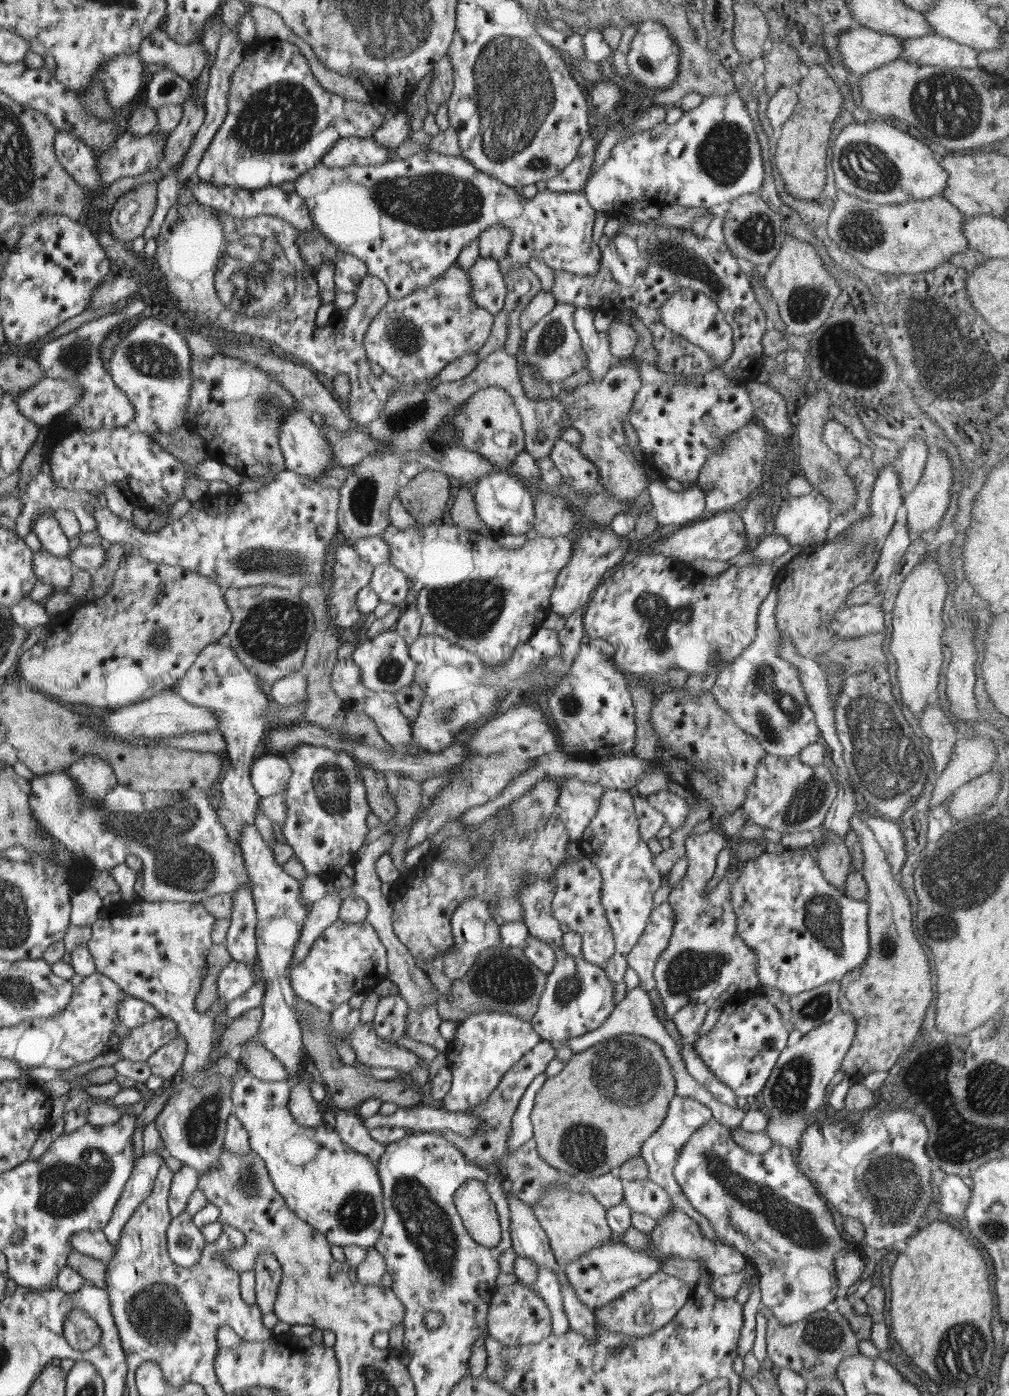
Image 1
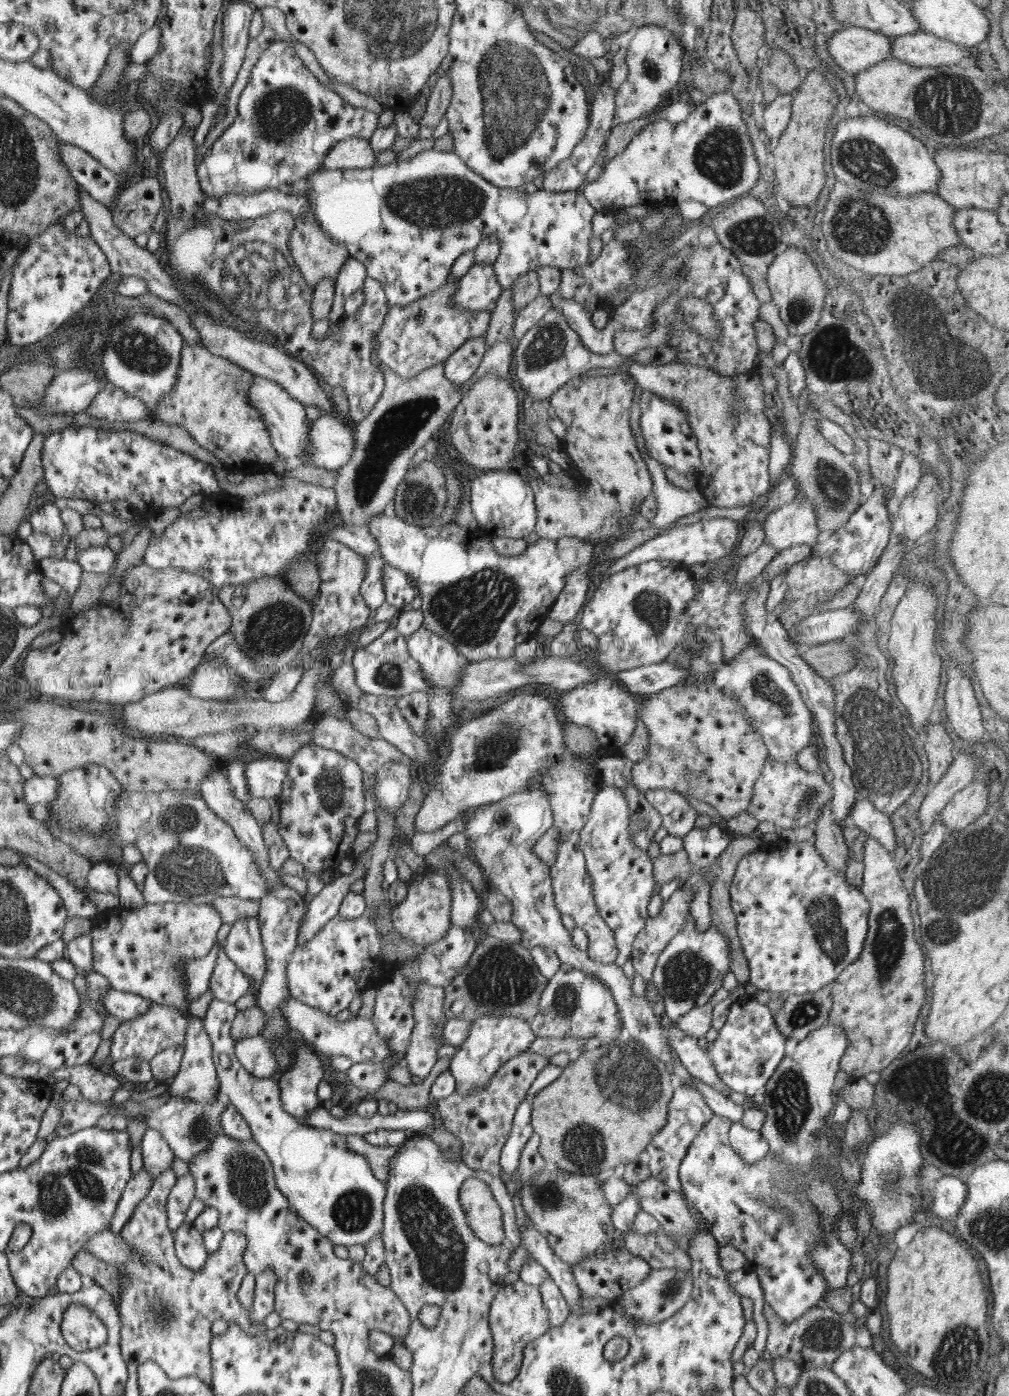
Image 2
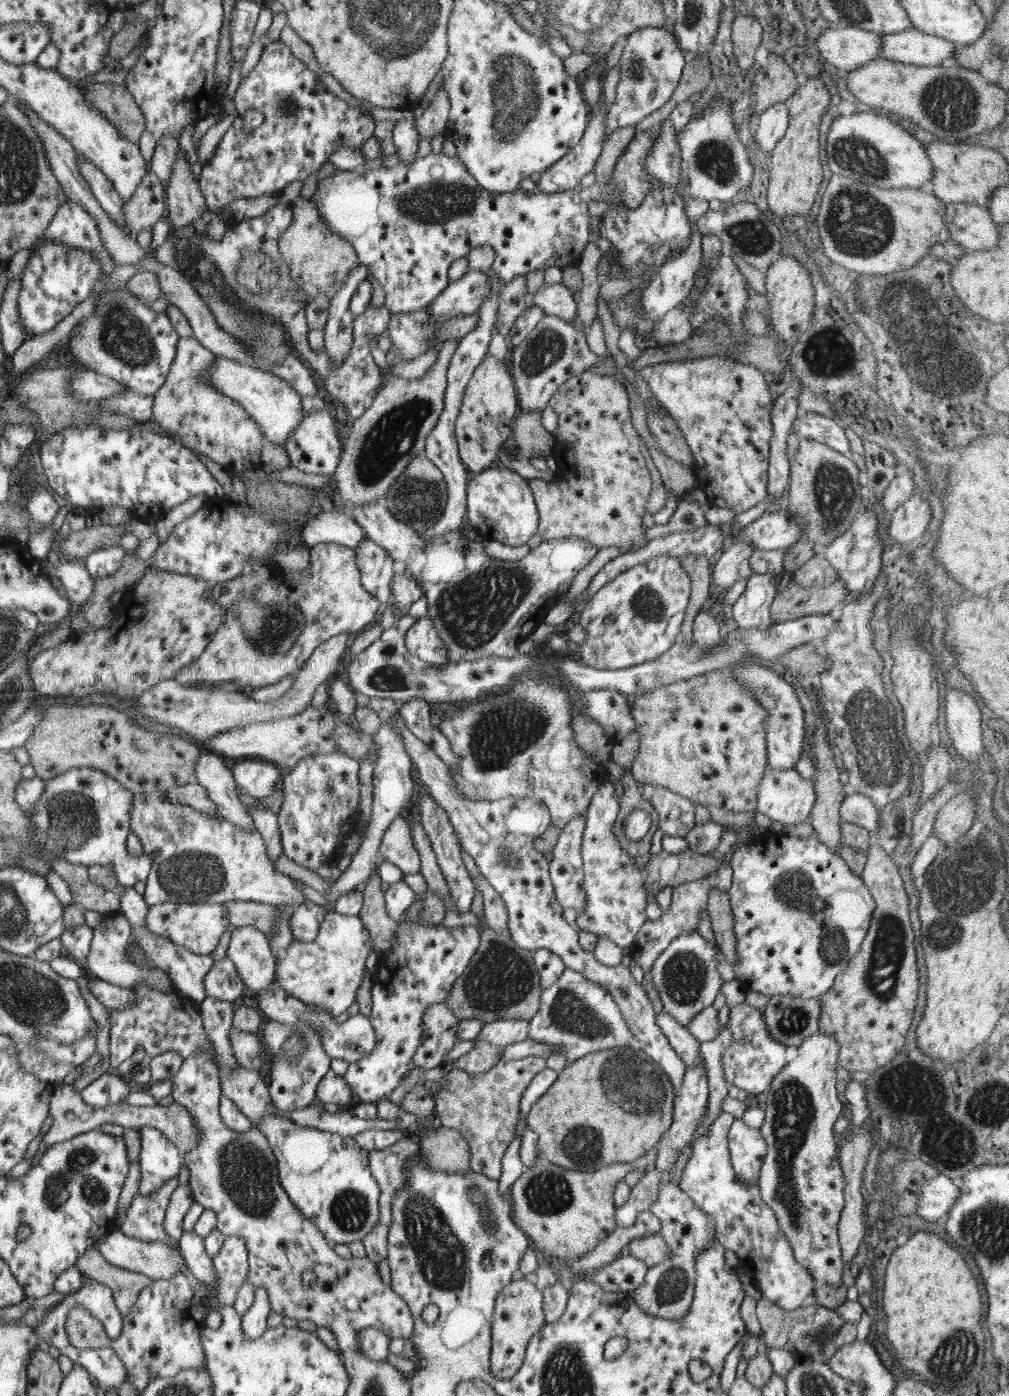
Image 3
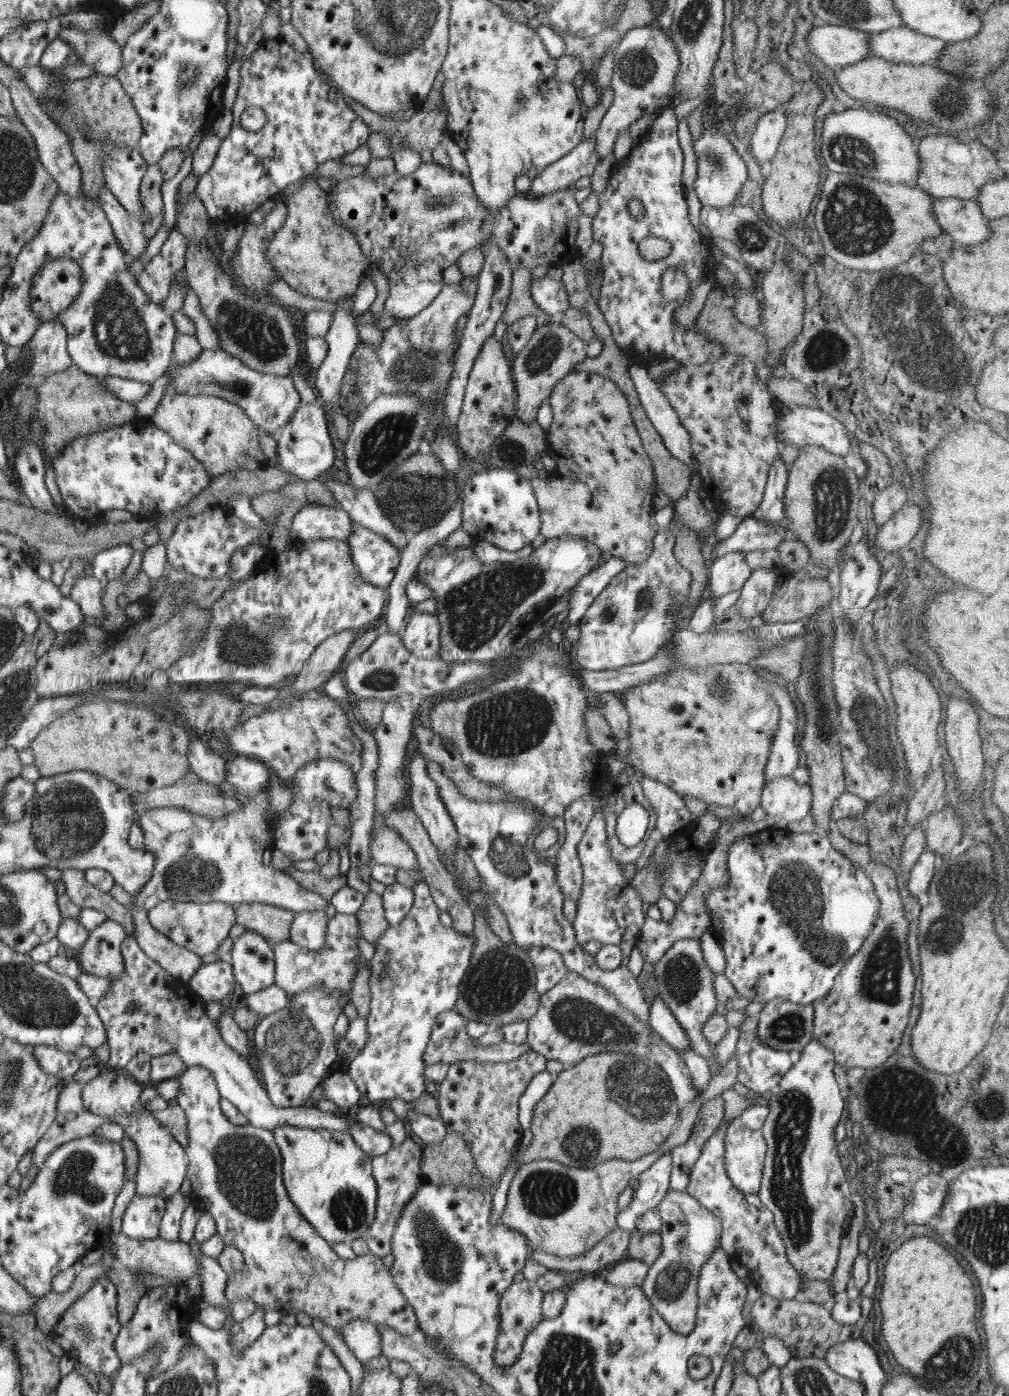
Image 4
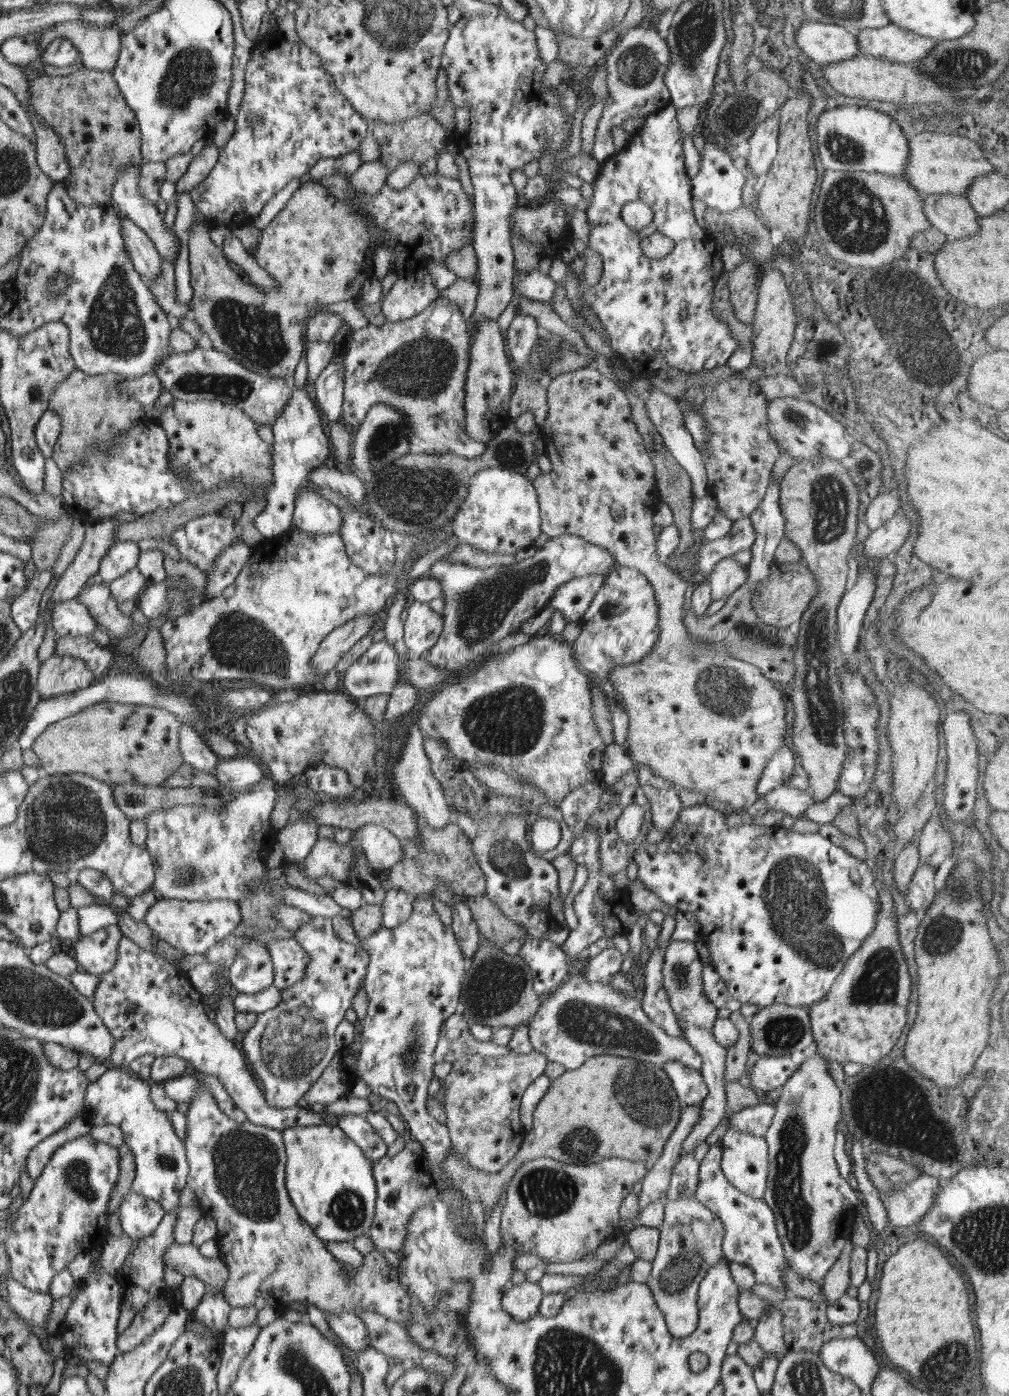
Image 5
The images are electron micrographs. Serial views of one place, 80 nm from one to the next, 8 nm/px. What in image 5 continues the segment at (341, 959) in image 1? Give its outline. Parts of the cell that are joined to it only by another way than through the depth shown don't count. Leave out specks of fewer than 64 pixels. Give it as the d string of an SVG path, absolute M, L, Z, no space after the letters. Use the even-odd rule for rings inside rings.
M294 937L265 943L273 962L273 985L288 988L307 977L310 955Z

